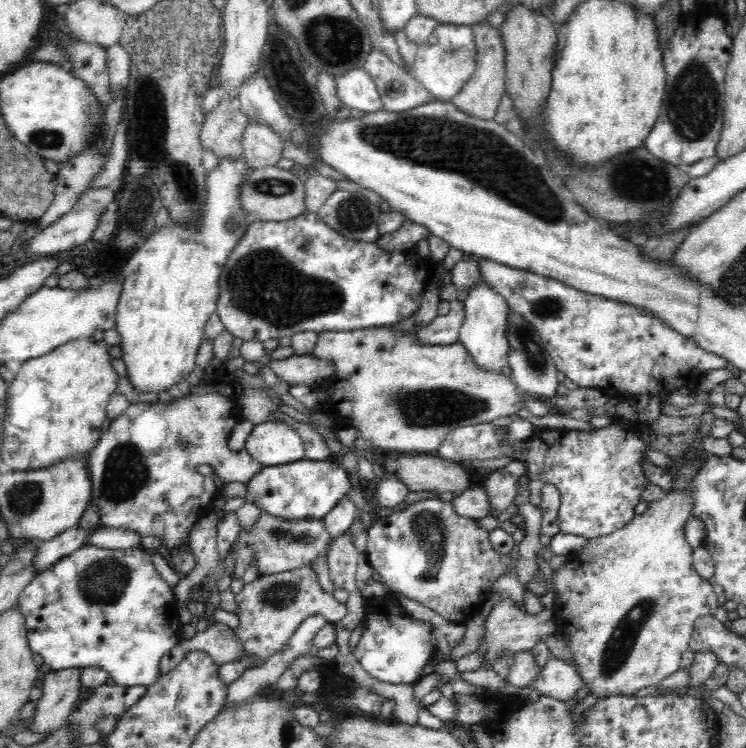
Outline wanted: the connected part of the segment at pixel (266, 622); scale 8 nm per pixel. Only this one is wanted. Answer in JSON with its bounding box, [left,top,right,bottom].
[234,567,347,662]

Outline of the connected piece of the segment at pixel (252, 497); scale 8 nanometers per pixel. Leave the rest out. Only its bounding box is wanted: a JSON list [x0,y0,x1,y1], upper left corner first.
[246,460,354,520]

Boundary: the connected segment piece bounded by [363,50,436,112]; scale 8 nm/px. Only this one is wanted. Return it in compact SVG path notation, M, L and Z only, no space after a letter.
M373 50L363 67L376 83L384 111L404 112L436 100L412 74L392 63L382 52Z

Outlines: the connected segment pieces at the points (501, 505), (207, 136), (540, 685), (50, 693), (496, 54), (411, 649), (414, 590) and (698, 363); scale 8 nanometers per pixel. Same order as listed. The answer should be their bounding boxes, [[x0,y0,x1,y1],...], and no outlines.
[[484,469,520,518],[200,99,248,158],[534,656,582,701],[31,668,82,732],[450,19,505,120],[352,598,436,684],[365,499,515,622],[478,259,726,424]]

